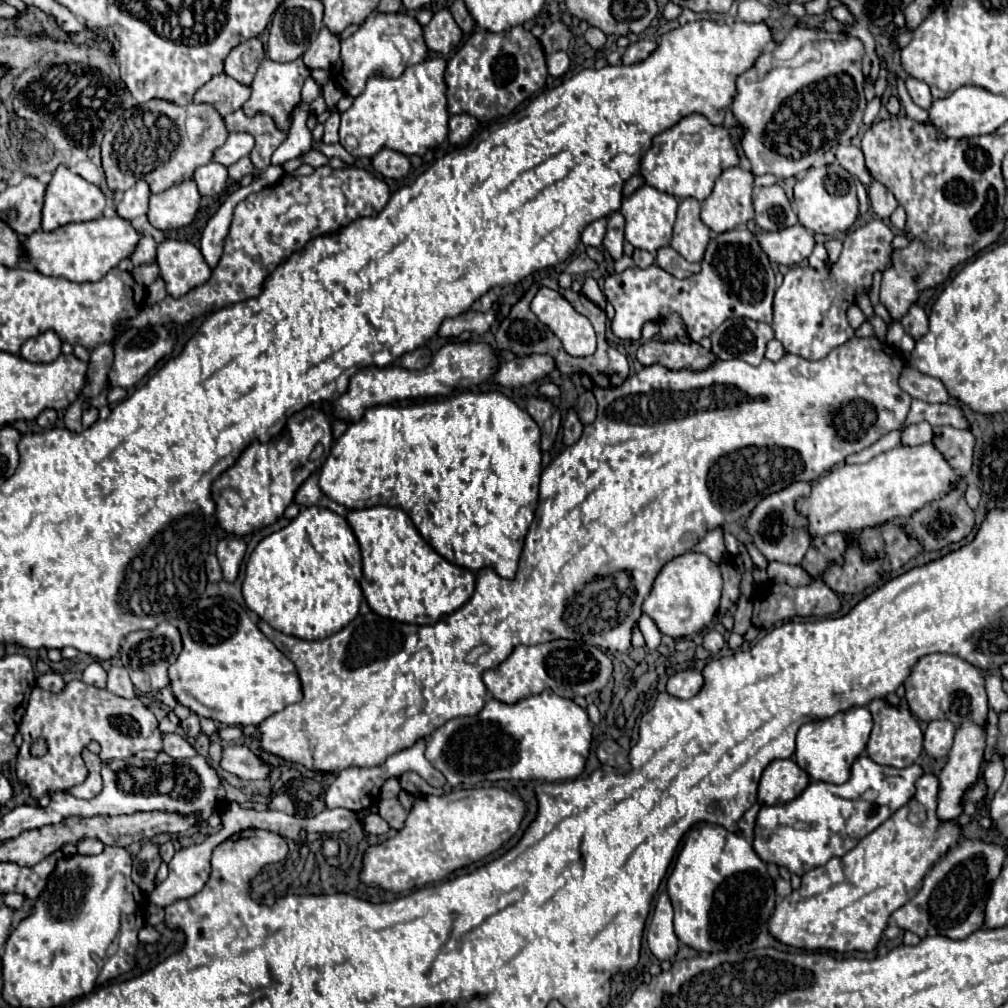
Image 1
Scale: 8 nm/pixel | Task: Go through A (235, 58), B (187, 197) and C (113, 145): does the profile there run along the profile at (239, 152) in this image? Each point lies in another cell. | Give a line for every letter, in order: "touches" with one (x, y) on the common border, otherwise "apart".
A: apart
B: apart
C: touches (219, 146)

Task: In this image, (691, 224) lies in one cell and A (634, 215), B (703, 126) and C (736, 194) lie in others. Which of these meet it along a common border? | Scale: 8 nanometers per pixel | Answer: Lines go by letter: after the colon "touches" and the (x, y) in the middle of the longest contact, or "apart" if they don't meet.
A: touches (674, 223)
B: touches (691, 197)
C: touches (703, 222)

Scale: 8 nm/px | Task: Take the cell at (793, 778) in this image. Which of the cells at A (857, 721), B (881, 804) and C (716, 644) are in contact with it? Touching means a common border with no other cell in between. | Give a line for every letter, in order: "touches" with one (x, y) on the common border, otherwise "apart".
A: touches (802, 768)
B: touches (787, 801)
C: apart

